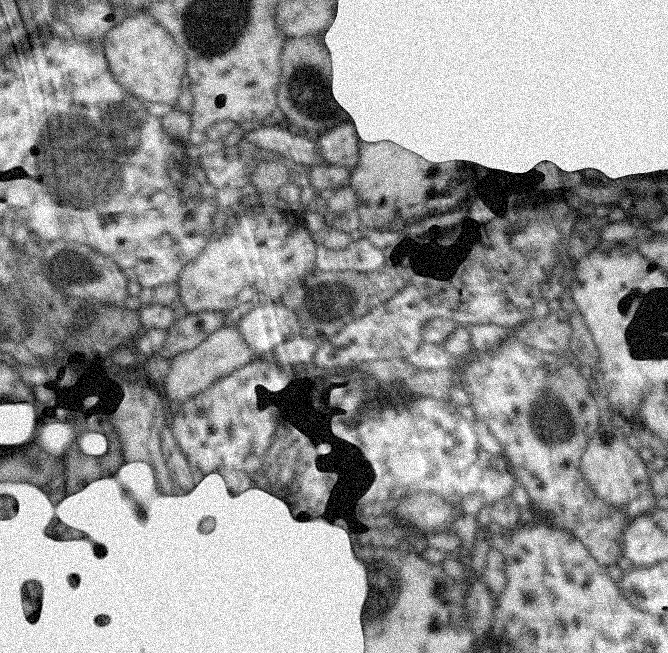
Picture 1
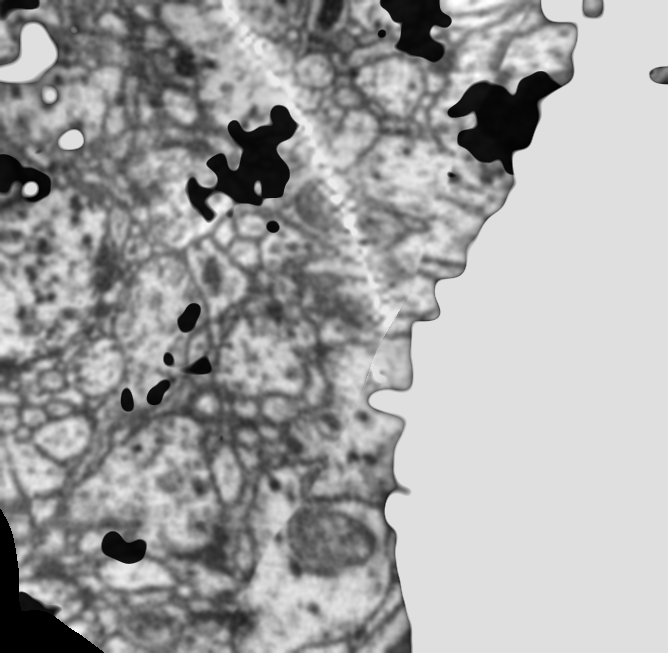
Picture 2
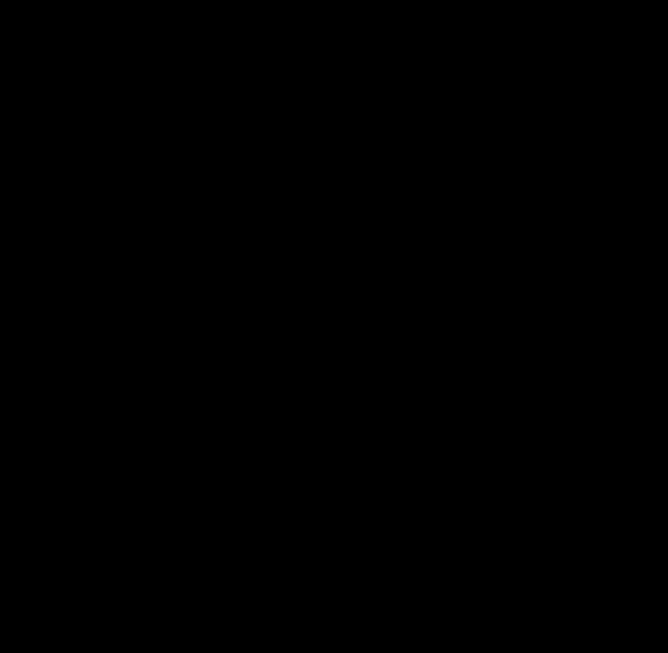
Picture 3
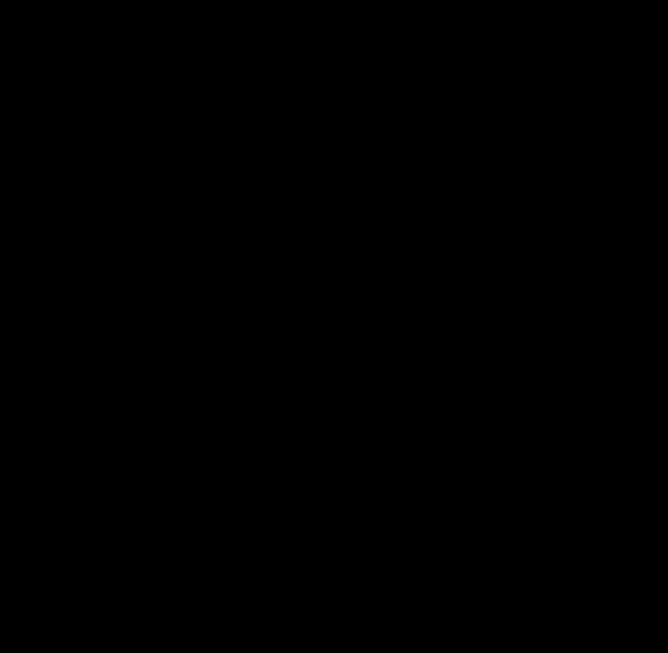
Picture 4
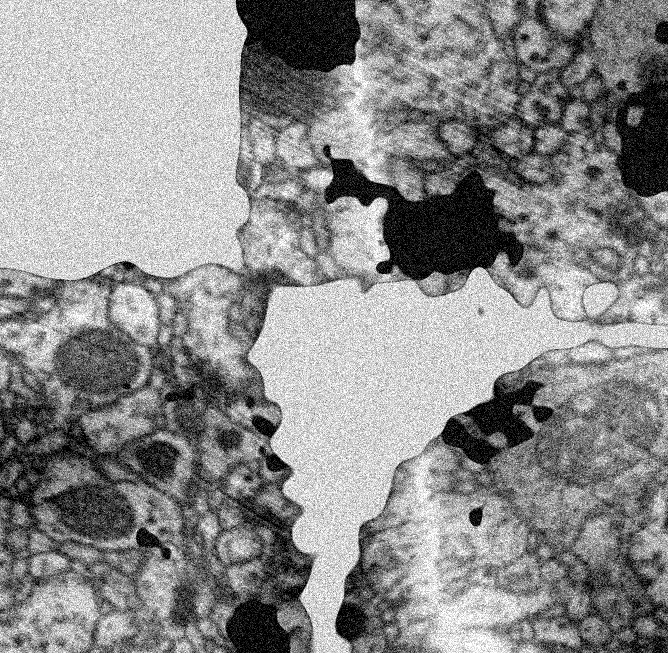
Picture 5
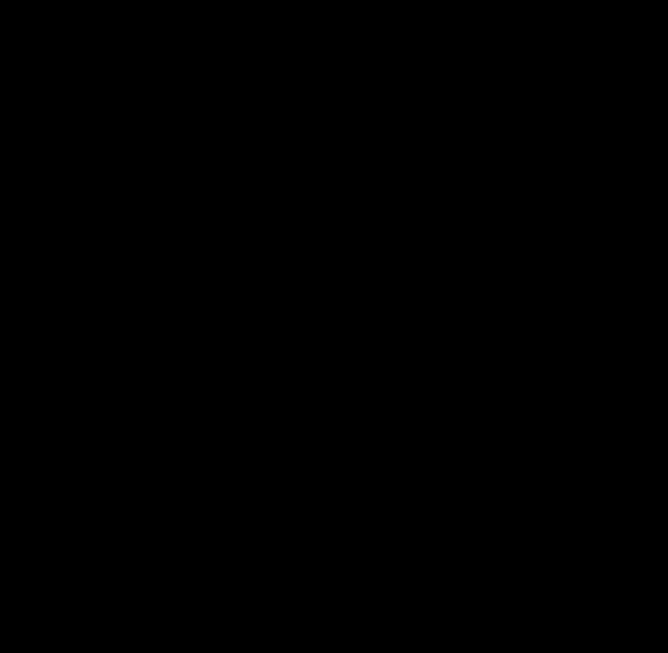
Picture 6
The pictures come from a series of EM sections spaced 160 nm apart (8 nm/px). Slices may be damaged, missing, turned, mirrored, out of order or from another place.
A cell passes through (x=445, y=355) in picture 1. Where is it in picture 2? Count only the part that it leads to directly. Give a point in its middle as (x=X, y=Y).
(x=245, y=252)

